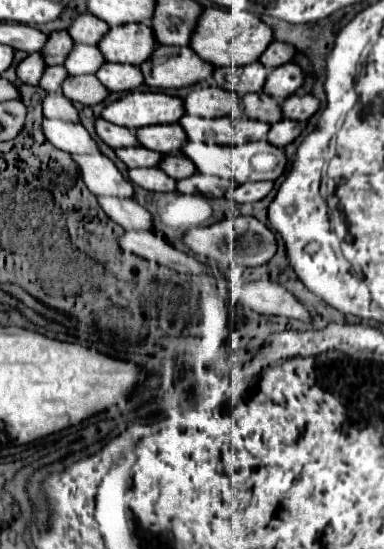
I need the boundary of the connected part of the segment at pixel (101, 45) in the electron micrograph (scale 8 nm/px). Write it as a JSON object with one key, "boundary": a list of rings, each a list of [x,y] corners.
{"boundary":[[[144,23],[110,27],[108,33],[98,41],[98,49],[106,61],[130,63],[130,65],[146,61],[154,45],[156,45],[154,33],[150,33],[150,27]]]}

